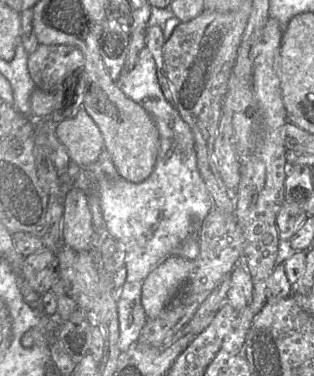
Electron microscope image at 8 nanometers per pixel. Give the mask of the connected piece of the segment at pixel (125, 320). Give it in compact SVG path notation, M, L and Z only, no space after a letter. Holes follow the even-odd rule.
M146 47L140 51L133 69L122 72L116 84L128 98L149 113L157 127L159 150L153 172L140 183L121 176L111 180L97 161L90 174L70 159L67 169L60 173L60 180L64 192L71 187L79 188L85 194L92 189L97 190L107 232L124 247L126 279L117 294L117 313L118 348L125 352L138 340L148 319L141 299L145 279L168 256L176 254L176 248L183 240L196 234L199 236L202 222L214 206L197 167L193 134L174 105L165 99L154 59ZM193 215L197 215L194 225L191 224Z

